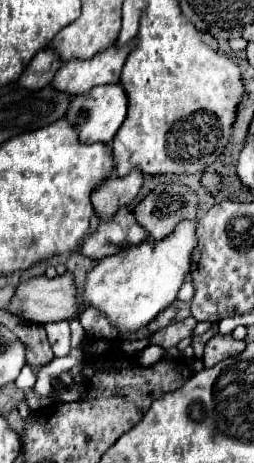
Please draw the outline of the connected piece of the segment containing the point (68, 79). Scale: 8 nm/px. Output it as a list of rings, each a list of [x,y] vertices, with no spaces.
[[[133,41],[127,43],[125,47],[111,45],[87,61],[79,61],[79,59],[67,61],[57,71],[53,79],[53,87],[59,91],[67,91],[71,95],[79,95],[79,93],[87,93],[97,85],[119,83],[121,69],[133,47],[135,47]]]

